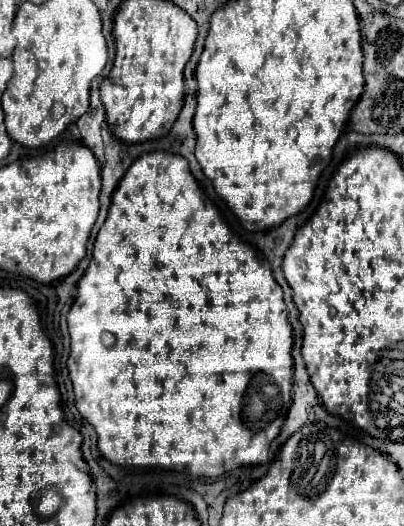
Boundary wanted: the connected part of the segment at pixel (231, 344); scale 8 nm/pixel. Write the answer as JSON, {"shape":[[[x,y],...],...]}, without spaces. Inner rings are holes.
{"shape":[[[147,152],[129,166],[117,190],[113,192],[109,216],[97,234],[89,268],[77,284],[77,296],[67,314],[67,324],[71,334],[71,354],[67,368],[73,382],[75,404],[81,416],[95,426],[99,438],[97,446],[109,462],[117,466],[159,466],[217,480],[237,466],[261,464],[269,460],[269,444],[279,434],[291,406],[293,338],[291,324],[287,320],[287,308],[283,304],[283,290],[279,284],[275,284],[267,260],[263,260],[255,248],[249,248],[245,242],[241,242],[229,230],[219,210],[211,206],[209,198],[203,196],[183,156],[175,156],[171,152]],[[103,332],[115,334],[117,340],[113,346],[105,346],[101,342]]]}

